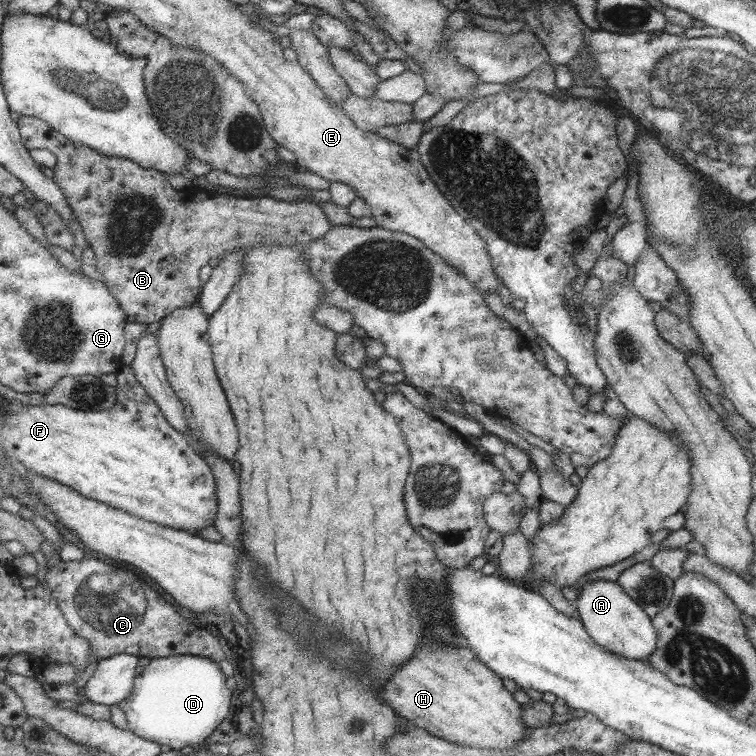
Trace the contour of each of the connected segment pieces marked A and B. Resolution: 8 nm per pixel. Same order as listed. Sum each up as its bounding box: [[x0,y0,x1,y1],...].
[[576,580,656,660],[16,115,333,325]]

